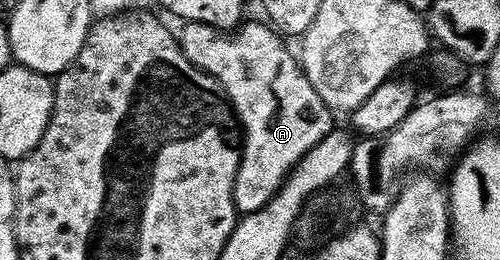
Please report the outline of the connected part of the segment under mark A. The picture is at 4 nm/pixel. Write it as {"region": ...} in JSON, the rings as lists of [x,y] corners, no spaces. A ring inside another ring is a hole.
{"region":[[[186,21],[180,26],[181,33],[179,29],[183,55],[218,81],[243,130],[241,162],[233,188],[235,207],[241,215],[264,207],[299,159],[335,128],[334,110],[319,99],[319,91],[311,87],[294,50],[292,53],[284,45],[282,34],[268,24],[248,21],[234,33],[198,21]]]}

